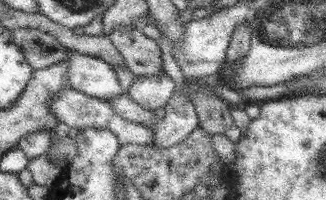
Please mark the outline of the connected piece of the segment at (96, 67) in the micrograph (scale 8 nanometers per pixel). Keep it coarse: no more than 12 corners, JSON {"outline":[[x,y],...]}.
{"outline":[[66,50],[67,88],[106,101],[122,94],[111,65]]}

